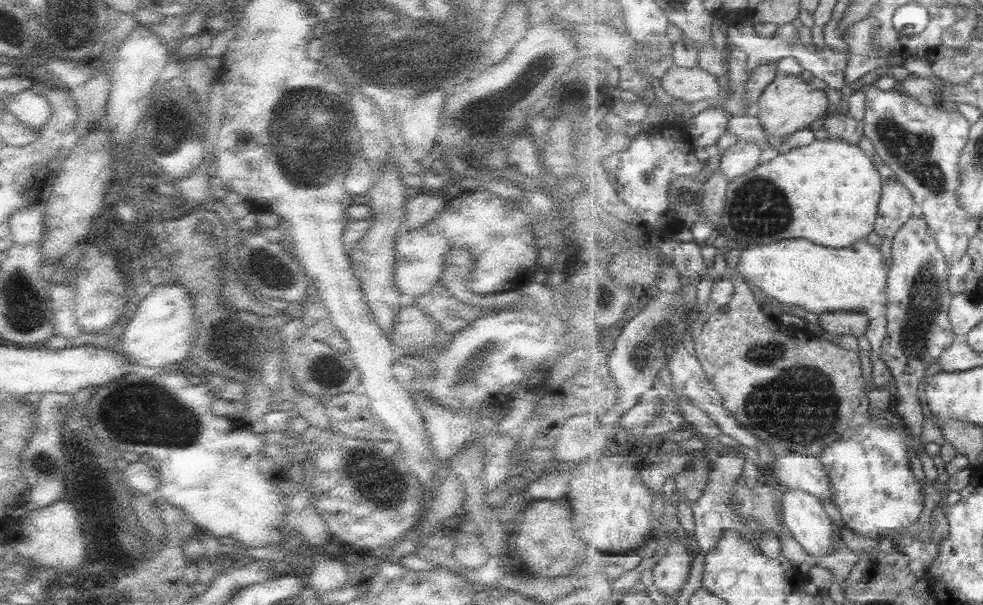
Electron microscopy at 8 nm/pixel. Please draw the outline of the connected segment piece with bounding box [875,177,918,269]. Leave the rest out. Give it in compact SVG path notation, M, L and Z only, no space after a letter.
M894 177L887 179L875 232L884 238L880 247L885 254L888 269L892 269L894 263L895 236L913 219L917 211L912 190Z

